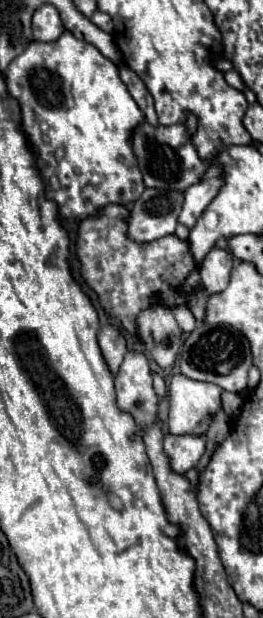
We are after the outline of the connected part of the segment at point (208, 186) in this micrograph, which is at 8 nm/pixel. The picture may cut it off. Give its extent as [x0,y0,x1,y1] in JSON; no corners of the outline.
[178,166,222,230]

